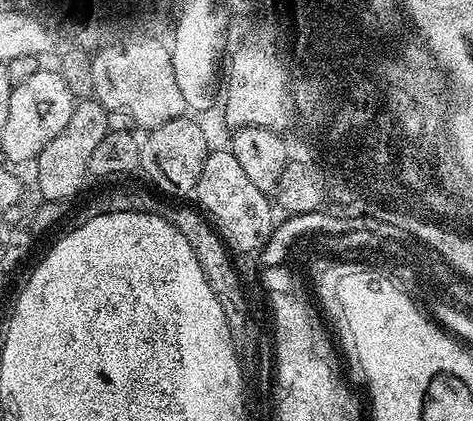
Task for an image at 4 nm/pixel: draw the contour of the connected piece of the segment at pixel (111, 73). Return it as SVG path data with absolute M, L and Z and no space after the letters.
M149 37L130 39L127 43L115 41L106 49L92 55L92 85L93 98L99 99L106 106L107 111L128 113L132 117L135 128L149 129L159 127L173 119L181 119L187 114L187 105L184 96L180 93L180 85L176 85L176 69L172 69L170 48L160 40Z

